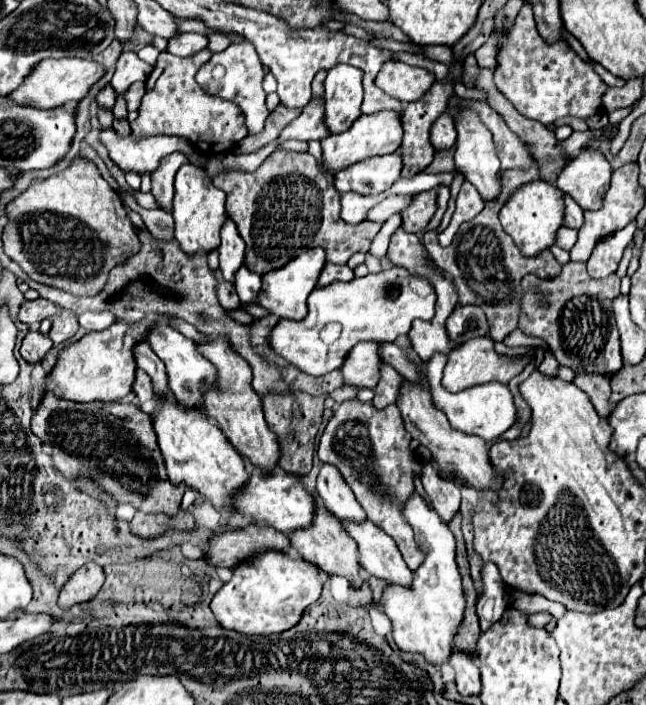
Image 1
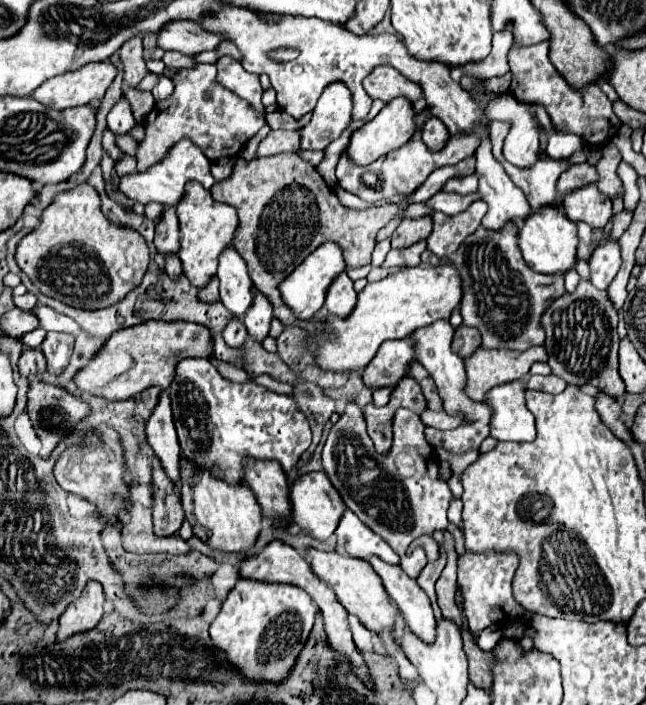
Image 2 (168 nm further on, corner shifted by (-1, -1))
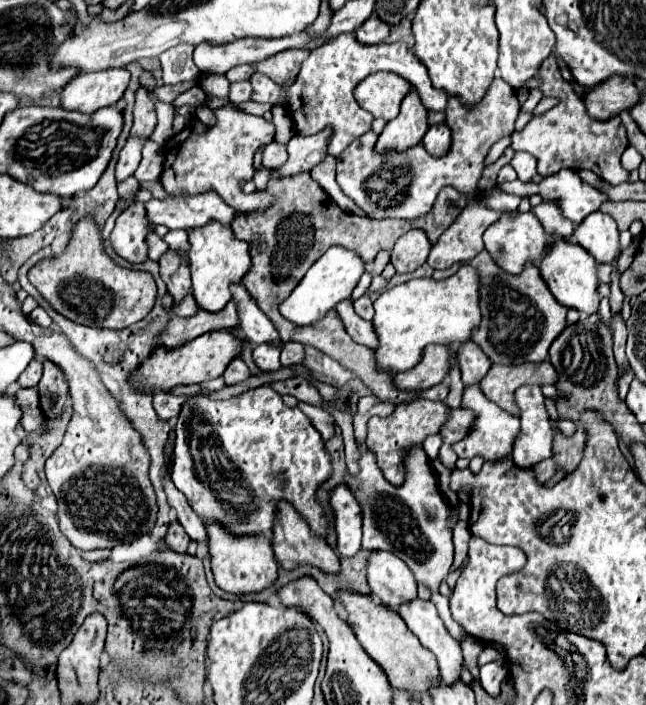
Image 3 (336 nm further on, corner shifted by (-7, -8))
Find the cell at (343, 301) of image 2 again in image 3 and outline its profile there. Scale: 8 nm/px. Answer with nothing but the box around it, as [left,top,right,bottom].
[336,299,378,351]

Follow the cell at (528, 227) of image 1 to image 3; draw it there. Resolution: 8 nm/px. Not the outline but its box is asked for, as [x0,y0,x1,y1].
[540,239,600,315]

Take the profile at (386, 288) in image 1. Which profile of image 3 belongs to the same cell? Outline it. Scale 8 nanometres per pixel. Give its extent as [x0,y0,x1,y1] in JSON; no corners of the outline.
[372,265,480,371]

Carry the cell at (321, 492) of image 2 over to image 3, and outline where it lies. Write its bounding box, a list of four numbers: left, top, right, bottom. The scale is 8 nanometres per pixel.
[330,485,362,557]

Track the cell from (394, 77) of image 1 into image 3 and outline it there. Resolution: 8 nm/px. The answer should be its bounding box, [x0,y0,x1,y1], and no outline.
[354,73,412,121]

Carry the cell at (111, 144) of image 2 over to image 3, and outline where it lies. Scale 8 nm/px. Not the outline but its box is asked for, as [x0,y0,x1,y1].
[117,175,140,200]

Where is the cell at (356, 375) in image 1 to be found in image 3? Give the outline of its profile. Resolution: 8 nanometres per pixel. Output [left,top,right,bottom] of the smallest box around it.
[396,345,452,391]

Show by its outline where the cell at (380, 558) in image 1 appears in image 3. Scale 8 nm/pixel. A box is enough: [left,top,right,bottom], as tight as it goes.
[400,601,462,685]

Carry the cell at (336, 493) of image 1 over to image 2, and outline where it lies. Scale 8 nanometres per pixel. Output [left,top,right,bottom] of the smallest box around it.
[338,510,398,564]

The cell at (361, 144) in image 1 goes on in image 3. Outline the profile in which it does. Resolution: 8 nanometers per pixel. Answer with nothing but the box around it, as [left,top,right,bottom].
[376,89,428,151]

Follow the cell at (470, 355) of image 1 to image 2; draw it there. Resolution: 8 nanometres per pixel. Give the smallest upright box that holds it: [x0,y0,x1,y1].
[464,346,546,402]

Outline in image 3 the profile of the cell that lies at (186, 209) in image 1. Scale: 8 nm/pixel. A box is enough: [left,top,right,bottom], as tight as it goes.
[188,225,252,313]

